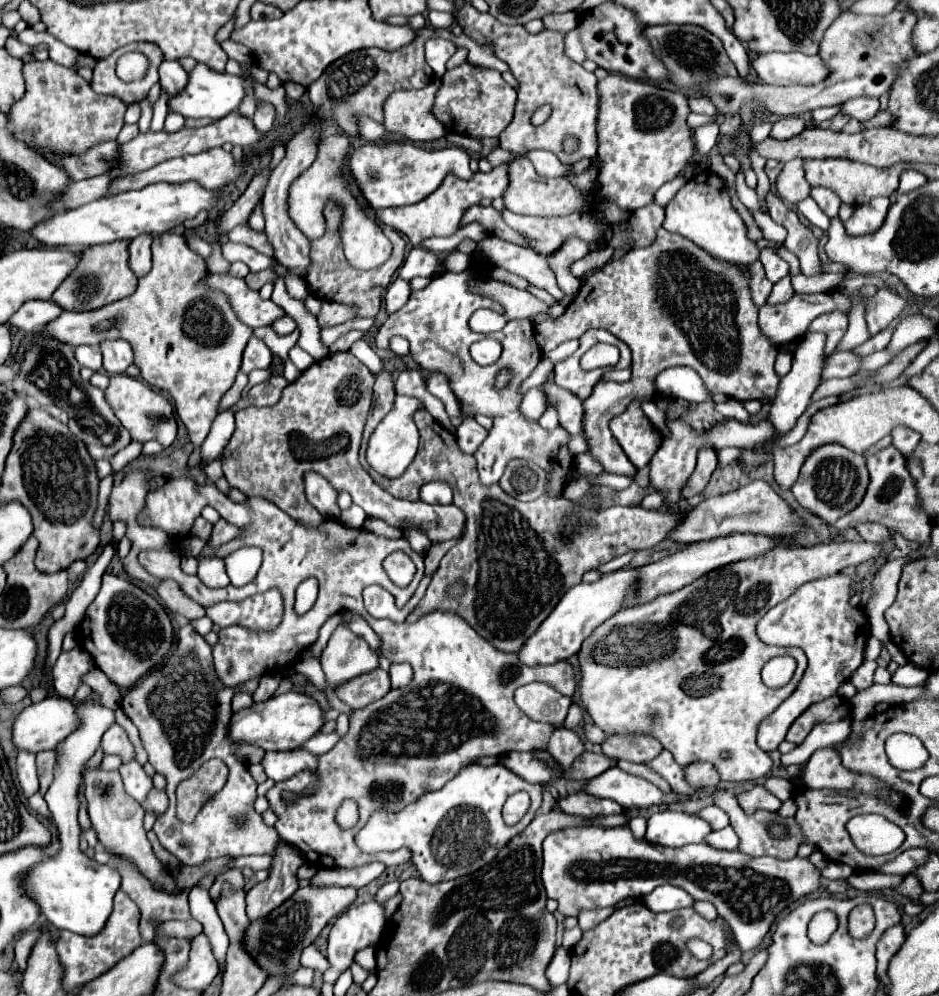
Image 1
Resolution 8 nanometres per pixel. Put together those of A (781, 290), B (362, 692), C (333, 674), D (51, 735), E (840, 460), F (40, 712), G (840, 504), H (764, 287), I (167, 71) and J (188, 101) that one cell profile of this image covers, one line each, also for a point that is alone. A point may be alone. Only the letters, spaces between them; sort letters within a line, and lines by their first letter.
A
B
C
D F
E G
H
I
J

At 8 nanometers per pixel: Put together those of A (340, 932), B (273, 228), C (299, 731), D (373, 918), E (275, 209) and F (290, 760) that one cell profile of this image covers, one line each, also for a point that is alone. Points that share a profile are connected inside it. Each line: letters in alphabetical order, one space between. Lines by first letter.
A D
B E
C
F

